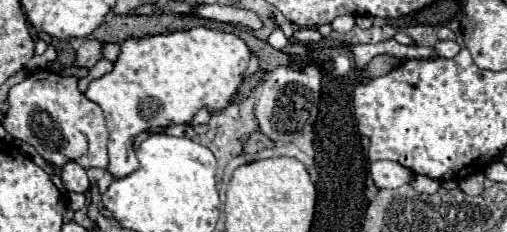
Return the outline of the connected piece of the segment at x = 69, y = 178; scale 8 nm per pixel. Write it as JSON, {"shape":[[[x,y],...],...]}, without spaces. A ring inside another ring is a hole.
{"shape":[[[68,162],[62,168],[62,182],[68,192],[88,192],[88,188],[90,188],[86,170],[76,162]]]}

